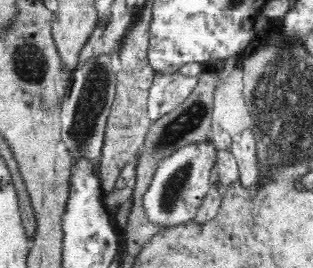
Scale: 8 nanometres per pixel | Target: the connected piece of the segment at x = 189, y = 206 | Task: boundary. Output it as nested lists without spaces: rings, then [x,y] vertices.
[[[207,138],[204,141],[190,143],[178,149],[176,153],[168,155],[164,161],[160,161],[160,167],[153,173],[152,183],[142,199],[148,221],[164,228],[193,221],[206,193],[210,191],[210,171],[217,161],[218,149],[213,142],[209,144],[209,141]]]

